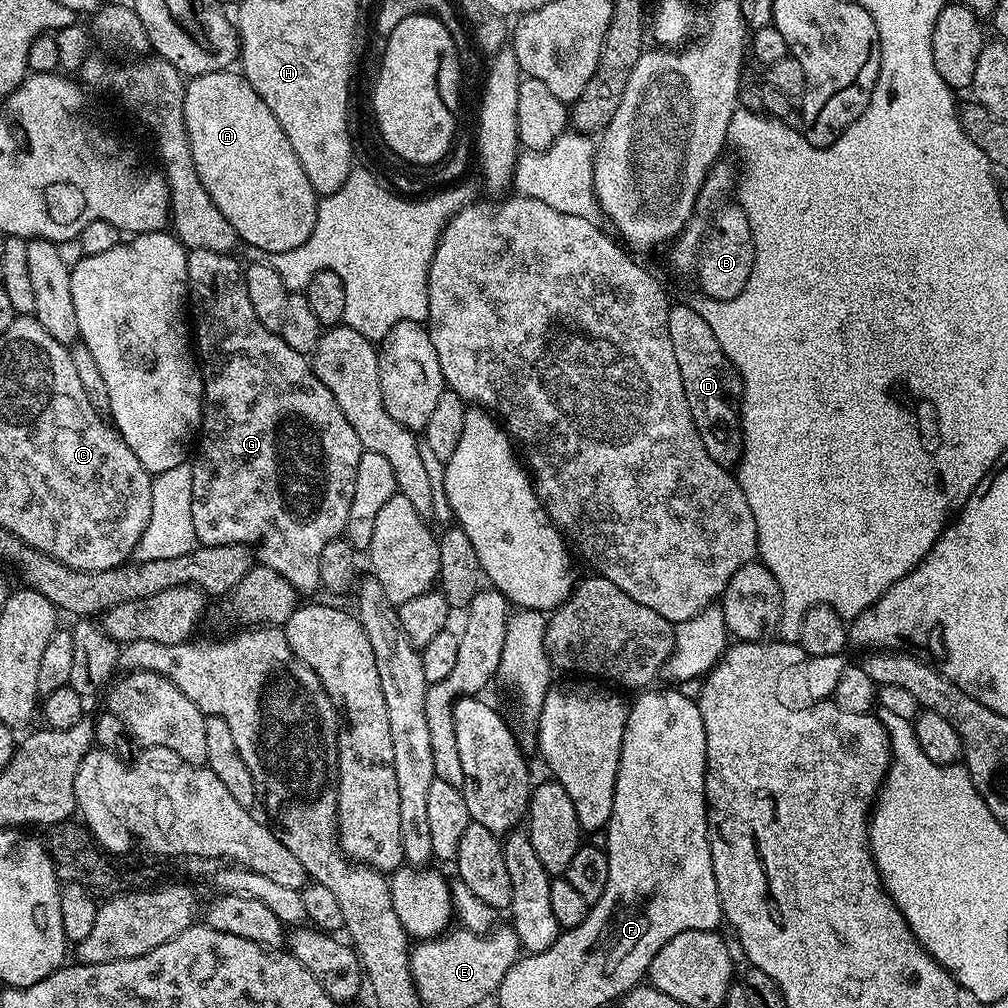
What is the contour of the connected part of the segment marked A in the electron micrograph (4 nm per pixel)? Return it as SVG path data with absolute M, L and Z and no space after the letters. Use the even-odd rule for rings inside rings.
M236 70L211 72L191 77L184 86L184 125L188 134L188 145L206 194L222 210L222 218L234 226L237 237L247 247L263 252L285 252L302 246L314 230L318 197L286 138L286 130L278 126L278 118L270 114L270 106L250 86L246 77Z

